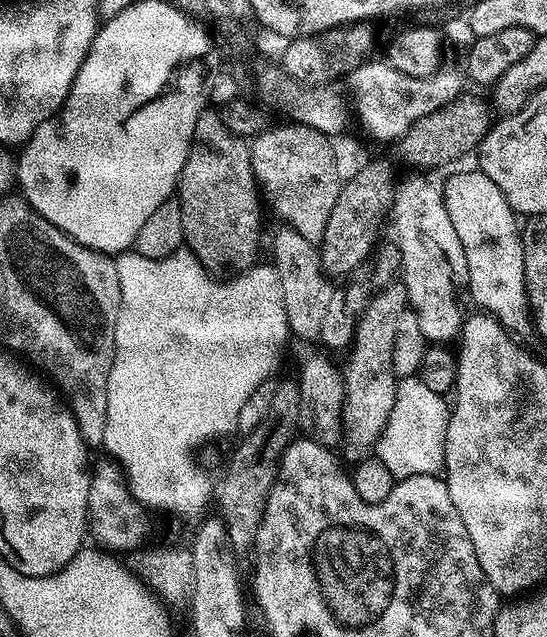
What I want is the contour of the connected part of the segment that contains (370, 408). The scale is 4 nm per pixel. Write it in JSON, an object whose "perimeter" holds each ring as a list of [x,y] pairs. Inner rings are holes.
{"perimeter":[[[398,280],[380,287],[356,319],[353,341],[347,350],[349,363],[343,366],[345,379],[345,413],[347,442],[353,450],[369,452],[377,445],[395,403],[398,377],[393,373],[391,352],[395,352],[395,332],[399,320],[409,310],[409,297],[405,283]]]}

